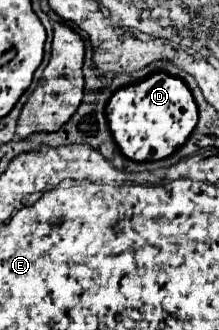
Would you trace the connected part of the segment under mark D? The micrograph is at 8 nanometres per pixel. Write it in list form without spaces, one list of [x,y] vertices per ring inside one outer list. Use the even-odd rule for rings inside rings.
[[[156,71],[138,83],[120,87],[108,101],[106,117],[112,137],[126,157],[134,161],[158,161],[184,145],[198,123],[198,109],[182,79]]]

